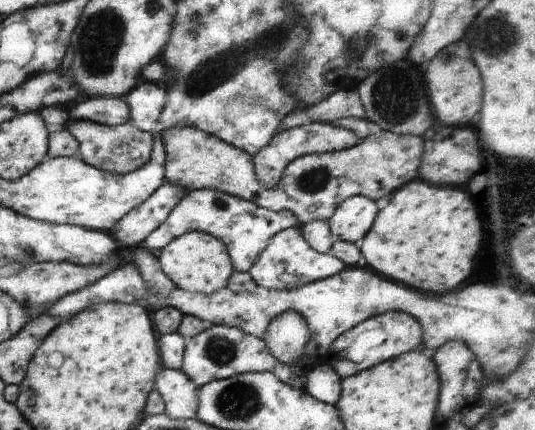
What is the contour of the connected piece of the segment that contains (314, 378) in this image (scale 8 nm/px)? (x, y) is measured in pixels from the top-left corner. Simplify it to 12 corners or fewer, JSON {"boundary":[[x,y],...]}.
{"boundary":[[328,363],[308,367],[304,391],[336,406],[341,380]]}

